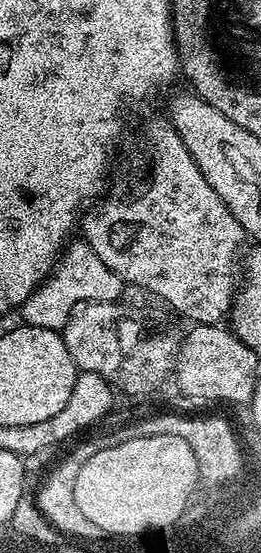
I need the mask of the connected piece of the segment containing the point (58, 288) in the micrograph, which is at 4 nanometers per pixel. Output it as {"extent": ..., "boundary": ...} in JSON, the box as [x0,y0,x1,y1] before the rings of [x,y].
{"extent":[21,239,125,331],"boundary":[[[82,239],[72,240],[59,254],[59,260],[55,262],[55,268],[50,277],[39,285],[29,295],[29,299],[21,306],[22,320],[33,327],[45,327],[62,331],[73,307],[82,300],[89,301],[111,301],[118,302],[119,296],[125,290],[125,282],[88,247],[87,242]]]}

